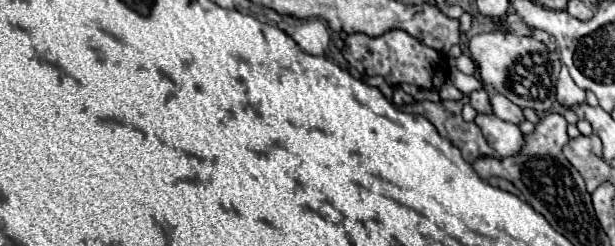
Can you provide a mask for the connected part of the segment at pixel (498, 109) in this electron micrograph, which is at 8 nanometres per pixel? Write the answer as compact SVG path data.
M499 94L499 96L491 96L489 102L491 102L491 108L493 108L493 114L499 116L501 120L505 120L505 122L513 122L513 124L519 124L519 122L525 120L521 108L515 106L511 100L503 98L501 94Z

